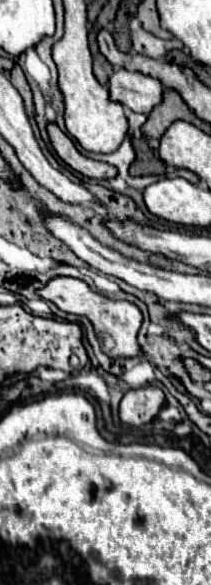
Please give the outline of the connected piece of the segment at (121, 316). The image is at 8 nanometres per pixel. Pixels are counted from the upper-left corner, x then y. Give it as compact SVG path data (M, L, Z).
M56 277L48 281L46 287L38 289L38 295L46 301L52 301L60 311L72 313L78 317L86 317L94 325L94 333L98 337L100 349L116 359L116 357L136 357L140 355L140 345L136 341L140 323L142 323L142 313L140 309L130 303L130 301L116 301L110 299L98 291L92 291L84 281L74 279L74 277Z

